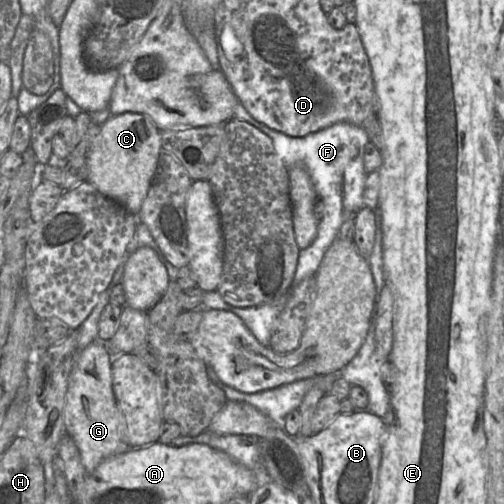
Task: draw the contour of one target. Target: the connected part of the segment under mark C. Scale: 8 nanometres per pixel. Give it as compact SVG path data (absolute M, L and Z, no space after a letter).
M134 112L111 115L101 125L96 146L86 155L87 181L134 216L141 209L163 150L160 132L147 115Z

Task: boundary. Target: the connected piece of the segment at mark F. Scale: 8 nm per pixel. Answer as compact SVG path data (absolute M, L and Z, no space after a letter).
M240 102L234 111L234 118L248 122L266 134L272 140L277 155L288 169L303 165L311 177L318 199L323 201L323 216L318 222L317 236L309 247L299 252L292 284L292 287L296 286L305 278L316 276L321 260L331 244L338 238L342 224L366 207L363 203L363 191L367 173L364 168L363 155L369 137L362 126L347 122L333 124L304 137L291 137L255 120Z

